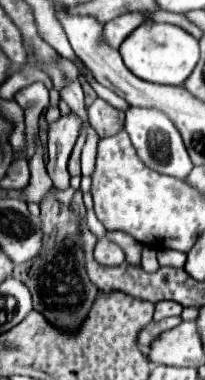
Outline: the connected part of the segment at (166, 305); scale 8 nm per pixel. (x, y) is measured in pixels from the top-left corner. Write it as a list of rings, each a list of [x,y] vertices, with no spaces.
[[[160,302],[160,304],[156,304],[154,320],[160,322],[160,320],[164,320],[168,316],[180,316],[180,312],[182,312],[180,304],[176,304],[176,302]]]

